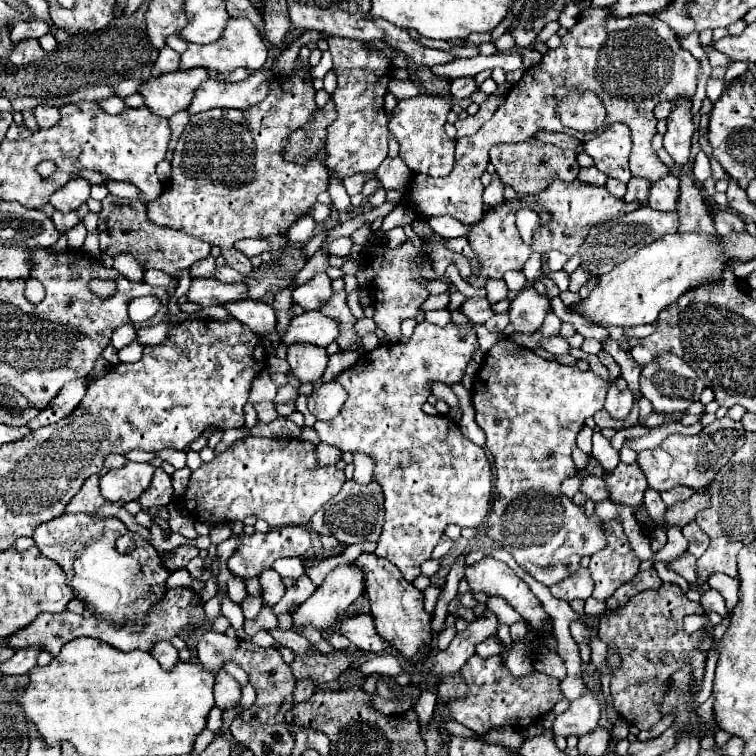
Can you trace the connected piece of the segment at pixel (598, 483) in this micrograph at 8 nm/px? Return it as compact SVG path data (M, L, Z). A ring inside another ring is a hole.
M586 475L584 481L582 481L582 485L580 485L580 491L582 491L588 499L592 499L592 501L596 501L596 503L600 503L600 501L604 501L604 499L610 497L610 495L608 495L606 481L604 481L602 477L596 477L596 475Z

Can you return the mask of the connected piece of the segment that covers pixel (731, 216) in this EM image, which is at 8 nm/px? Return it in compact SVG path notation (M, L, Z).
M714 209L710 215L712 215L714 227L720 235L732 233L732 231L744 231L744 221L736 213L728 213L724 209Z

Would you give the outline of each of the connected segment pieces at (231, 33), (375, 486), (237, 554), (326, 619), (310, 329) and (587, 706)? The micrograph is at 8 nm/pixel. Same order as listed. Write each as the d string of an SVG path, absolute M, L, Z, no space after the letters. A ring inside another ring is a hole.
M228 19L226 29L222 31L220 39L208 45L196 45L188 43L188 49L182 53L182 69L192 69L192 67L204 67L204 69L216 69L220 73L232 73L238 67L246 67L248 71L258 71L266 63L268 49L262 41L260 31L248 21L248 19Z
M372 479L368 485L346 481L340 493L332 497L312 517L312 531L334 535L338 541L352 545L352 543L362 543L362 541L378 541L382 533L382 521L384 521L384 495L382 495L380 483L376 479Z
M286 526L272 529L268 533L254 533L254 535L236 535L240 539L238 549L228 559L228 569L232 575L242 579L258 577L264 569L272 567L272 563L280 557L302 557L311 547L311 534L301 526ZM294 547L294 549L292 549Z
M342 563L342 565L334 567L326 575L326 579L318 587L318 591L298 607L298 611L292 615L294 617L294 625L296 627L314 625L318 631L330 629L336 623L336 615L346 611L350 607L350 603L356 601L362 593L364 593L364 573L362 573L362 569L358 565L354 565L354 563Z
M306 311L292 319L284 343L286 345L312 343L312 345L328 347L332 341L336 341L338 335L340 335L340 329L336 319L330 319L320 311Z
M586 685L584 693L576 701L572 701L562 715L556 715L554 735L562 737L586 735L598 725L598 719L600 719L600 701L596 689Z

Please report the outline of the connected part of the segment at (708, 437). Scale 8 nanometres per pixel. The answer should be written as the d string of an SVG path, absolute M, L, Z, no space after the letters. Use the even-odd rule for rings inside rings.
M730 417L716 419L706 425L698 435L668 435L656 449L640 451L638 465L644 471L648 485L656 491L666 491L676 485L686 485L694 491L708 487L714 475L730 461L730 457L744 445L744 425Z

